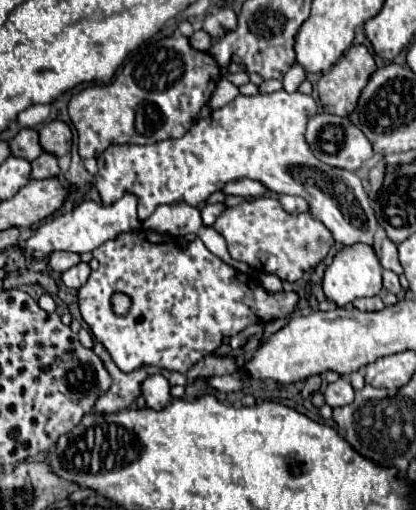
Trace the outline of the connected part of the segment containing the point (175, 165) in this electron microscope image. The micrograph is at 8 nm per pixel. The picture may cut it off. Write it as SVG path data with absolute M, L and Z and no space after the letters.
M273 92L273 94L255 94L255 96L237 96L231 104L213 110L207 118L195 118L193 126L187 130L187 134L181 140L163 140L151 146L127 146L127 144L113 144L109 146L99 158L99 174L95 178L95 186L101 194L101 200L105 206L115 204L121 196L125 194L135 194L139 198L139 212L137 218L139 222L145 222L153 210L161 204L177 204L185 202L189 206L201 208L205 200L221 190L227 182L239 180L239 178L251 178L261 182L267 190L275 194L293 194L293 196L303 196L309 204L309 212L317 216L331 232L335 242L343 246L353 246L353 244L367 244L373 246L373 236L379 230L377 216L373 212L371 200L361 186L361 180L341 168L333 168L317 160L311 152L309 146L305 144L305 126L309 116L317 114L317 102L301 92Z

